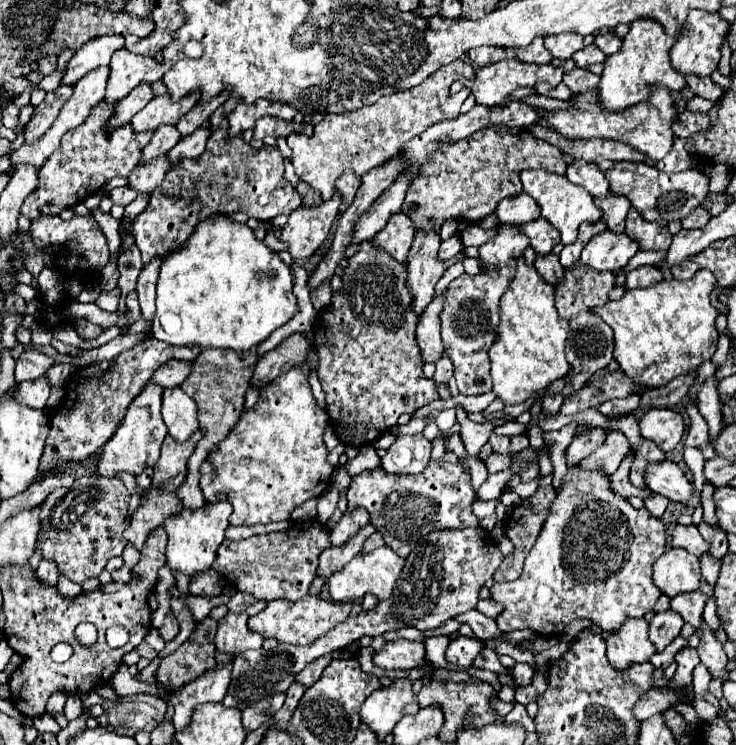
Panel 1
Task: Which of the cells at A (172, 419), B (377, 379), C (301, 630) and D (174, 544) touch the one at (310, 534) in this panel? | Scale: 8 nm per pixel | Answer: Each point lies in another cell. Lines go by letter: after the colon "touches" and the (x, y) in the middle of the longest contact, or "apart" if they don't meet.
A: apart
B: apart
C: touches (287, 599)
D: touches (216, 554)

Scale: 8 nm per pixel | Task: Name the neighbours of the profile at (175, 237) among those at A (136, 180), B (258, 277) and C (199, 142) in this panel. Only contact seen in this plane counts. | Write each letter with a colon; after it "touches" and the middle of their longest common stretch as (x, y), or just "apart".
A: touches (162, 181)
B: touches (193, 230)
C: touches (198, 155)

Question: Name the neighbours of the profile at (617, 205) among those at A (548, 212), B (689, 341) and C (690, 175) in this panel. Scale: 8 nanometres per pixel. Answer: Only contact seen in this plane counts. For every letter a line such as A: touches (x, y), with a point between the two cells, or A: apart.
A: touches (597, 207)
B: apart
C: touches (622, 196)

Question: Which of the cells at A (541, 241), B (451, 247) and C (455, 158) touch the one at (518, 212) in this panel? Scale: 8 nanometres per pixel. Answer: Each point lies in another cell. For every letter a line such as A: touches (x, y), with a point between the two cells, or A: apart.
A: touches (530, 221)
B: apart
C: touches (507, 197)

